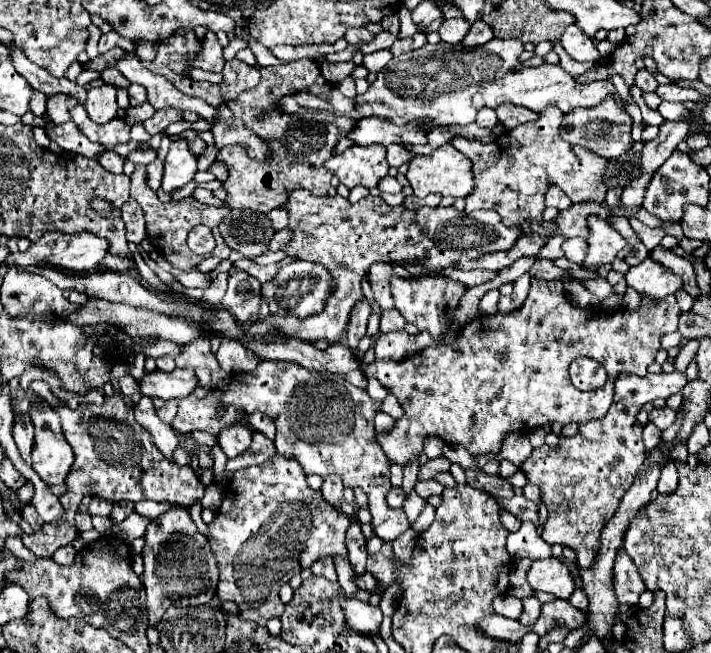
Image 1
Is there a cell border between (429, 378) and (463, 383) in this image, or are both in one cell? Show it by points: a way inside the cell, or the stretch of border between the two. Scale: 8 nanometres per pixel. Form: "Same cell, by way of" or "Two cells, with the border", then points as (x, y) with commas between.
Same cell, by way of (443, 370)

